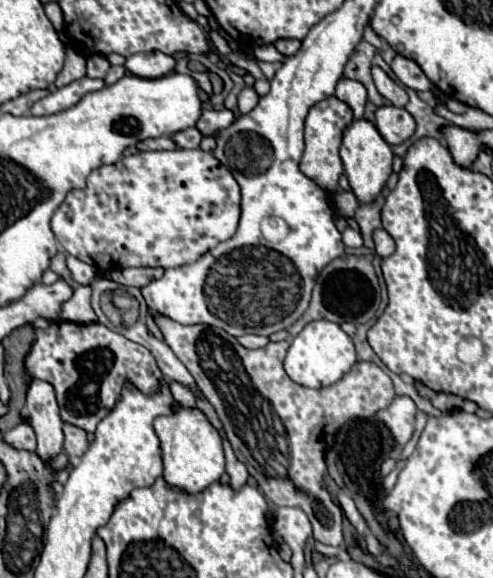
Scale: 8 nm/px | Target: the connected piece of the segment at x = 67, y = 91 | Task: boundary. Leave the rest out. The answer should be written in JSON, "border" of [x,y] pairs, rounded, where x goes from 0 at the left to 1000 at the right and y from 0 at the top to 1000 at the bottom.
{"border":[[[166,133],[158,140],[146,140],[142,147],[114,154],[105,161],[97,161],[89,171],[73,175],[65,182],[65,199],[105,199],[118,192],[130,192],[146,182],[154,182],[174,161],[183,157],[199,157],[211,151],[207,137],[183,137],[183,133]]]}

